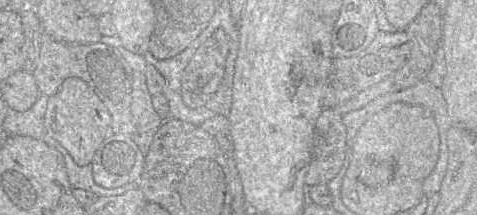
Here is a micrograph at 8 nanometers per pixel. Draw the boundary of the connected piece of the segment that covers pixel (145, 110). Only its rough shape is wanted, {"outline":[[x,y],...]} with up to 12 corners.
{"outline":[[116,35],[116,48],[132,70],[132,139],[146,155],[164,122],[147,87],[147,61]]}

